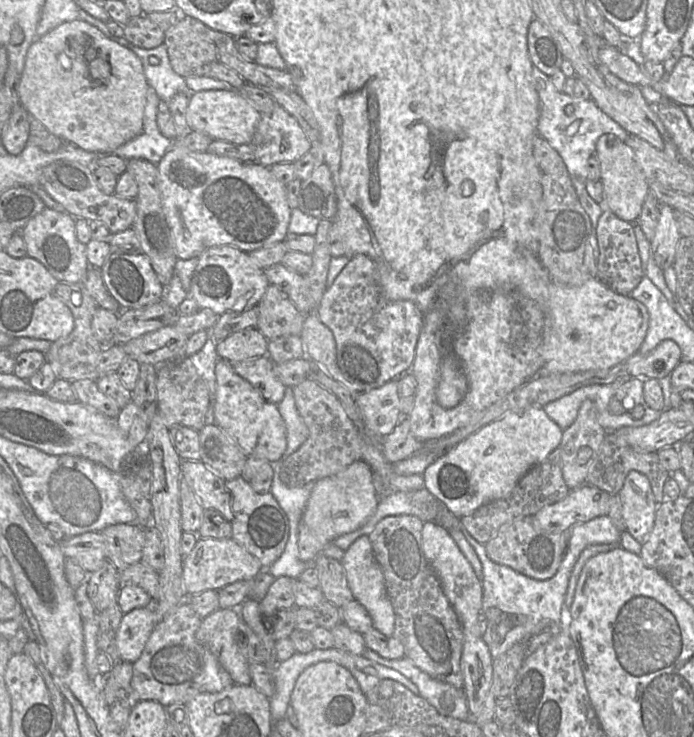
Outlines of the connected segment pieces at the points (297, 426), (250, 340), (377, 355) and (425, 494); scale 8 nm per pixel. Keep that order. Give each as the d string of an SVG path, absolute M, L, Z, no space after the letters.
M287 387L284 398L277 404L287 432L287 448L284 458L294 453L308 438L309 431L303 419L299 415L292 389Z
M256 328L235 332L216 345L217 354L229 363L267 356L268 339Z
M355 254L350 256L349 262L337 275L335 280L327 287L319 305L314 310L314 313L319 318L319 320L331 330L336 344L336 359L335 361L333 361L332 370L330 370L323 363L319 364L325 368L325 370L330 374L332 378L343 384L348 390L368 392L372 389L383 386L385 383L389 381L397 380L399 377L410 372L411 366L415 358L416 345L423 326L424 313L418 307L418 305L412 300L391 301L385 297L376 263L370 257L363 254Z
M425 489L388 491L379 498L375 513L364 525L331 543L345 551L359 537L368 536L377 523L387 516L413 515L423 522L436 523L438 508L439 502Z

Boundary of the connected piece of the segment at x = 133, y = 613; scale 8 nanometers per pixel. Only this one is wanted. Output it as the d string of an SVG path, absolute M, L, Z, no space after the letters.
M153 602L148 607L136 608L123 615L116 634L121 660L134 663L140 658L157 623Z

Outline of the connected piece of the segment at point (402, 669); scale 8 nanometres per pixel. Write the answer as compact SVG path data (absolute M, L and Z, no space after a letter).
M365 649L363 656L404 675L417 687L418 695L424 698L441 715L458 720L470 719L468 703L463 689L433 679L407 658L386 659L370 649Z

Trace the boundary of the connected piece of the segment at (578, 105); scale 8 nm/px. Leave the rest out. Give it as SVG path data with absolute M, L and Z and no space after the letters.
M533 68L533 77L541 111L538 133L559 153L571 176L577 195L595 228L601 214L607 208L593 200L586 190L587 161L595 154L597 141L602 135L614 134L625 141L630 134L607 116L592 100L577 99L559 92L551 77L535 68Z

